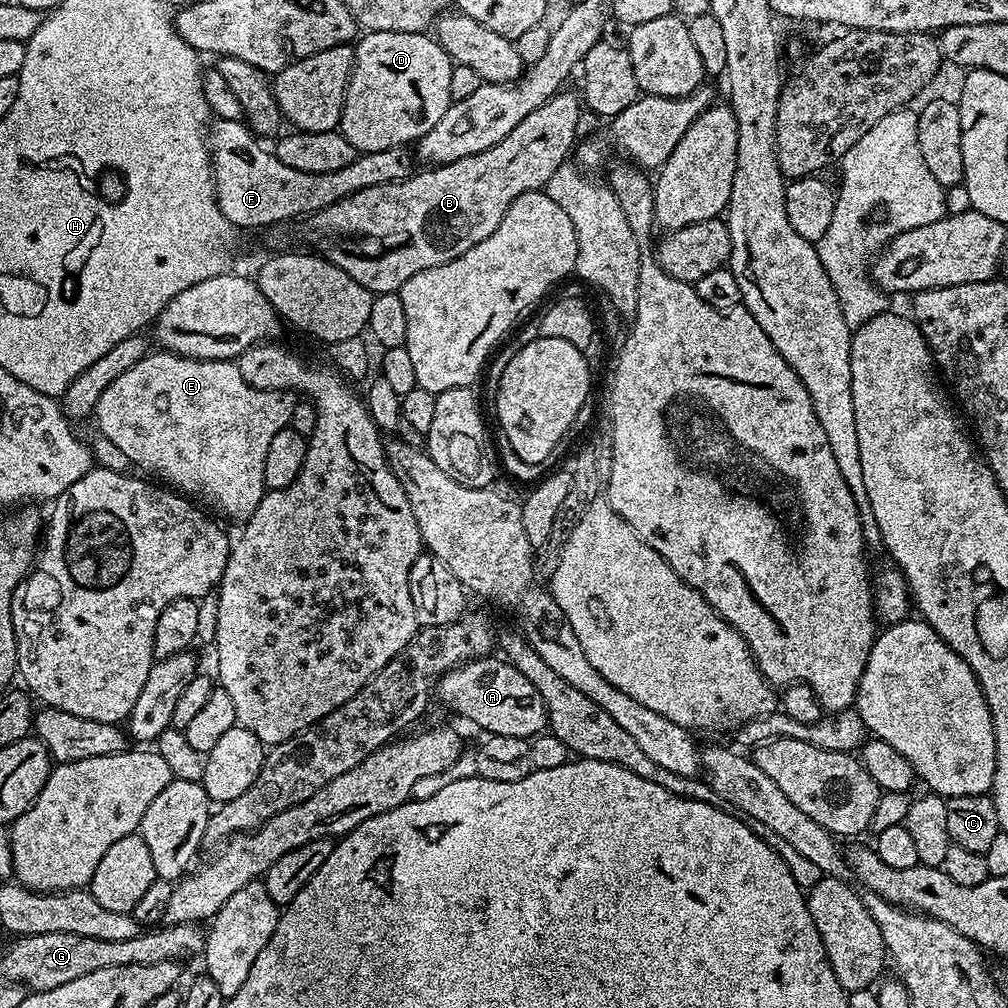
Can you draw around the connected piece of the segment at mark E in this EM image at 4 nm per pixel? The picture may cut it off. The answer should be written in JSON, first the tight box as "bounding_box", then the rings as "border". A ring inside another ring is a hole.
{"bounding_box":[94,350,297,522],"border":[[[152,350],[102,390],[94,421],[101,434],[130,463],[137,464],[141,473],[199,502],[217,517],[243,522],[262,502],[266,491],[262,474],[270,441],[278,430],[291,425],[297,399],[292,390],[253,390],[242,378],[236,360],[195,360]]]}

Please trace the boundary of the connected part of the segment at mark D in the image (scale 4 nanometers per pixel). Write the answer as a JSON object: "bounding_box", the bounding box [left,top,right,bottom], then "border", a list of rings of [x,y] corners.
{"bounding_box":[339,31,454,154],"border":[[[365,31],[354,44],[352,73],[344,95],[339,132],[360,154],[390,150],[420,141],[430,130],[434,130],[434,126],[438,126],[438,118],[442,118],[442,114],[446,114],[452,105],[450,74],[453,67],[454,61],[431,35],[422,32]]]}

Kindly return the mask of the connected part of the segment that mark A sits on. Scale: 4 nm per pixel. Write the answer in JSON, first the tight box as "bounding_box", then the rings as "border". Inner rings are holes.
{"bounding_box":[434,655,549,740],"border":[[[495,655],[469,660],[450,670],[440,677],[434,692],[446,707],[473,720],[478,727],[485,728],[485,733],[493,736],[528,740],[549,727],[546,702],[542,702],[542,694],[538,694],[534,682],[530,682],[530,678],[523,676],[513,664]]]}

